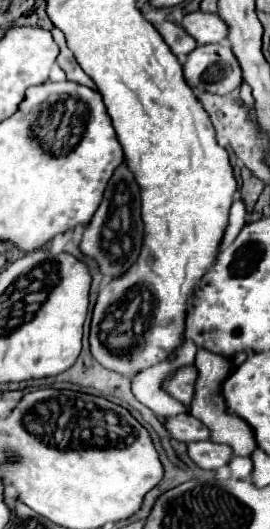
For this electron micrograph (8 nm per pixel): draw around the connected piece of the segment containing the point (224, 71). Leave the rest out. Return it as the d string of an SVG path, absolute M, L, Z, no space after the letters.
M200 45L184 63L184 79L200 93L230 95L242 75L228 45Z

